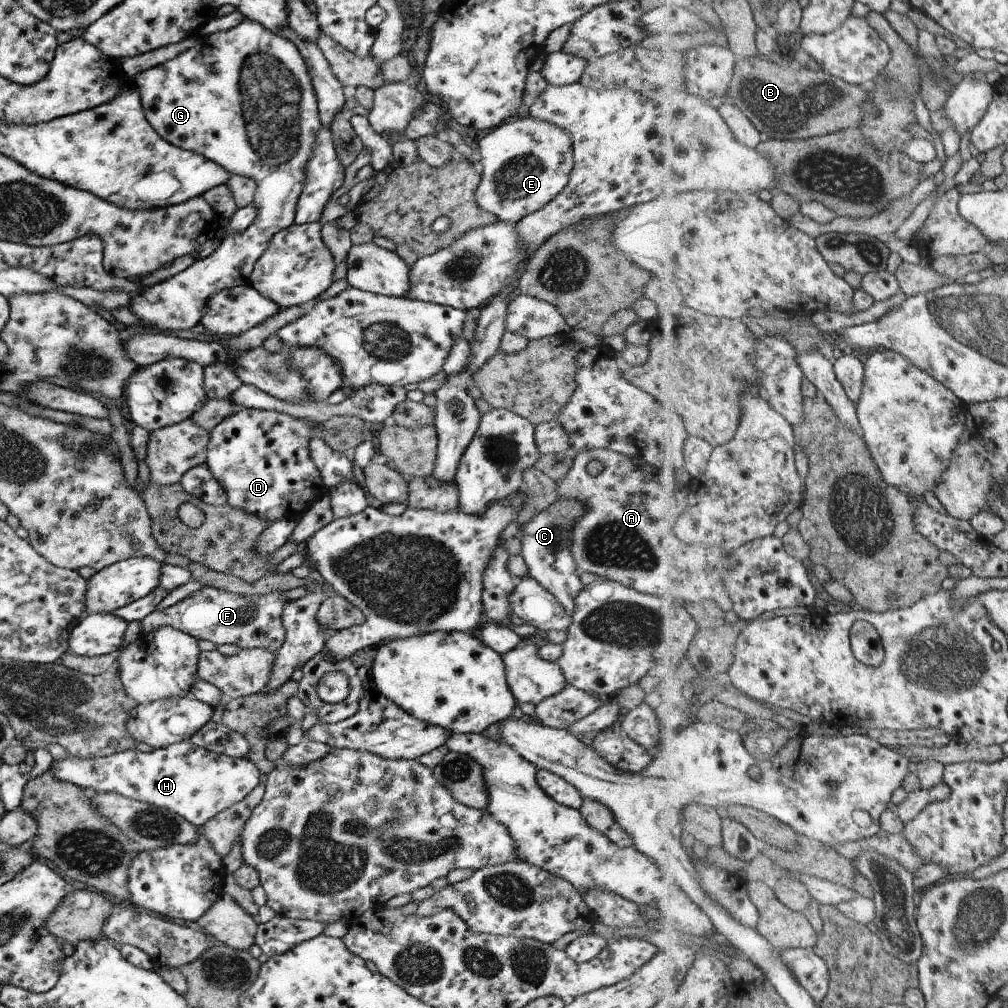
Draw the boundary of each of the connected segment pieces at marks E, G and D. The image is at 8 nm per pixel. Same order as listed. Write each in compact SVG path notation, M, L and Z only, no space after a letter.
M523 112L483 136L475 155L482 170L474 190L474 201L497 220L511 223L547 204L567 184L573 162L572 144L566 133L556 125Z
M247 18L230 29L202 37L187 52L134 74L130 81L138 92L145 120L163 140L177 148L200 154L228 173L249 177L255 183L252 203L257 208L257 214L245 230L225 235L209 256L131 296L129 310L140 327L151 332L171 334L195 326L205 301L211 295L223 289L247 285L249 273L271 237L294 224L296 202L306 182L306 164L321 126L314 88L305 61L295 45L263 28L261 23Z
M241 408L235 409L220 420L208 431L204 463L216 483L223 489L225 504L256 516L266 525L270 525L281 519L293 520L294 517L301 516L315 500L327 495L328 490L308 453L308 440L318 434L312 430L314 424L277 411Z

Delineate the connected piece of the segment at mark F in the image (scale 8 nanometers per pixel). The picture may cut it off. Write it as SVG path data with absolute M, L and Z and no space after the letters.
M205 585L173 606L144 616L140 620L140 632L169 625L197 640L209 640L215 645L233 644L240 649L263 649L275 654L285 638L280 616L287 599L281 593L273 591L265 595L241 596L225 591L222 587Z

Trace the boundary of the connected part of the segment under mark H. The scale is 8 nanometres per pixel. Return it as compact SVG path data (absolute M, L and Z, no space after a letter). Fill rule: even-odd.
M189 741L159 747L148 753L131 749L99 758L68 756L53 760L50 771L57 780L74 784L80 789L99 793L114 792L167 809L198 828L214 814L239 802L251 792L260 775L248 759L206 751Z

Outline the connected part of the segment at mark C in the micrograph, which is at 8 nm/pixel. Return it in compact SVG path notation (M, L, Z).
M560 499L555 500L551 505L547 504L547 507L546 510L540 511L539 514L533 516L527 524L521 526L523 537L521 538L520 556L526 564L528 575L534 578L548 593L551 593L564 610L571 614L574 609L575 597L583 586L577 576L576 564L573 562L568 549L570 546L570 528L574 520L584 513L584 507L576 501L561 501Z

